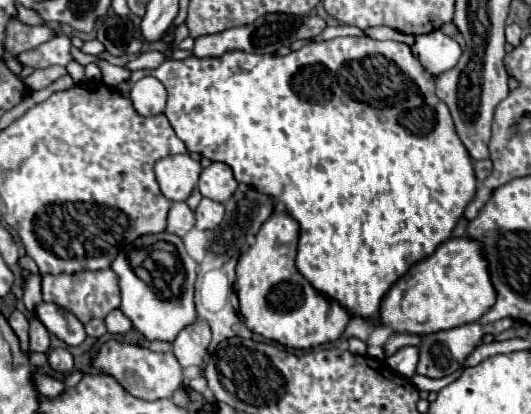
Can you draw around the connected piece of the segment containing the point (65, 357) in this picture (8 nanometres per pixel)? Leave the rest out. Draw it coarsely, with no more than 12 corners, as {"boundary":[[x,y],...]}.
{"boundary":[[66,349],[48,351],[48,363],[54,371],[70,373],[72,355]]}

